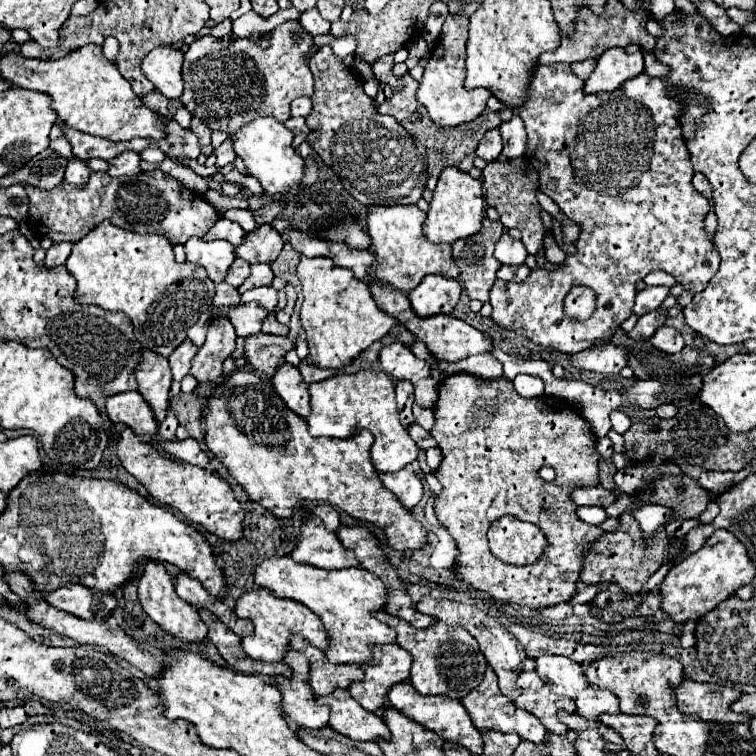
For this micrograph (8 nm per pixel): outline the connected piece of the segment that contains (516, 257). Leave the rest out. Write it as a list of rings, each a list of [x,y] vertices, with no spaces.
[[[503,234],[495,244],[495,258],[501,264],[523,264],[527,250],[523,248],[521,240],[513,240],[509,234]]]

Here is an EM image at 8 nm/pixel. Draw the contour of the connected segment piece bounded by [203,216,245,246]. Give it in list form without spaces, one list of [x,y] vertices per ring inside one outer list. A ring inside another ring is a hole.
[[[219,216],[217,222],[211,226],[211,230],[203,236],[203,240],[217,240],[217,238],[221,238],[221,240],[227,240],[227,242],[239,246],[243,242],[243,236],[245,236],[245,232],[243,232],[243,228],[239,224],[233,224],[225,216]]]

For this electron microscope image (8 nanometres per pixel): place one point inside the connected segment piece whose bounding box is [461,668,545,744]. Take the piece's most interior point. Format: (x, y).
(490, 710)

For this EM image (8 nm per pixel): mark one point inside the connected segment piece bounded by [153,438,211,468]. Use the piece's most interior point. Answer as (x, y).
(188, 450)

